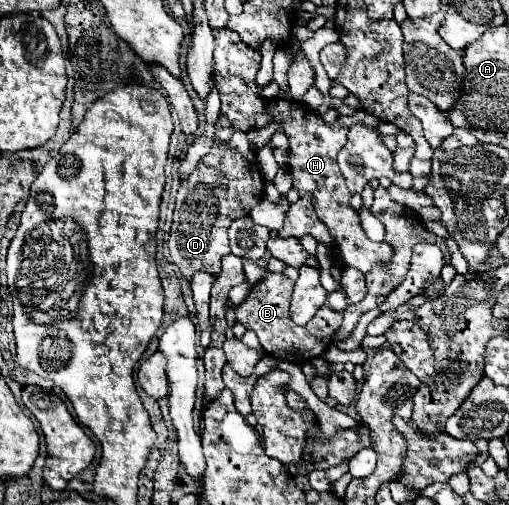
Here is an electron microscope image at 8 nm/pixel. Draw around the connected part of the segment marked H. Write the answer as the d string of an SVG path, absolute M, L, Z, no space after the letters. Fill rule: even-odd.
M280 94L274 98L274 112L270 112L276 122L282 124L284 134L290 138L290 168L292 168L292 180L300 194L310 192L314 196L314 208L318 218L330 228L340 254L344 262L352 268L358 268L360 272L368 272L374 266L386 266L390 262L390 254L394 252L390 244L386 242L372 242L366 238L358 212L350 206L350 190L346 190L346 180L342 178L342 172L338 170L336 156L346 144L348 128L334 122L326 124L322 118L316 116L314 110L310 110L306 104L296 102L294 98Z

